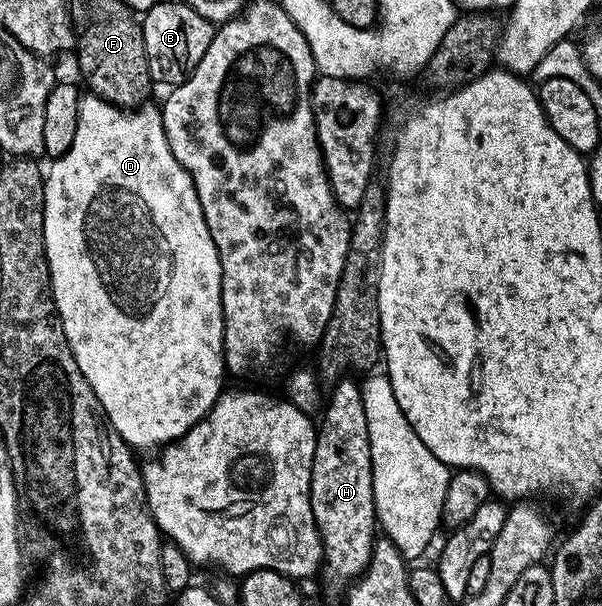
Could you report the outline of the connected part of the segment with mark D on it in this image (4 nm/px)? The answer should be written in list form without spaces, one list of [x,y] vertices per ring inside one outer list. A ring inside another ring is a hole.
[[[84,95],[79,101],[77,134],[73,134],[73,146],[69,146],[65,155],[54,157],[50,163],[51,169],[46,169],[43,182],[43,237],[55,311],[59,314],[59,321],[63,323],[69,350],[73,350],[73,358],[81,374],[85,374],[85,382],[89,382],[93,394],[97,394],[97,402],[101,402],[103,415],[127,445],[135,450],[166,446],[181,439],[194,424],[198,424],[225,388],[221,258],[217,254],[213,234],[209,234],[197,190],[181,162],[173,158],[173,150],[163,129],[163,113],[156,105],[154,108],[151,102],[144,102],[139,107],[128,110],[105,102],[99,96]]]

